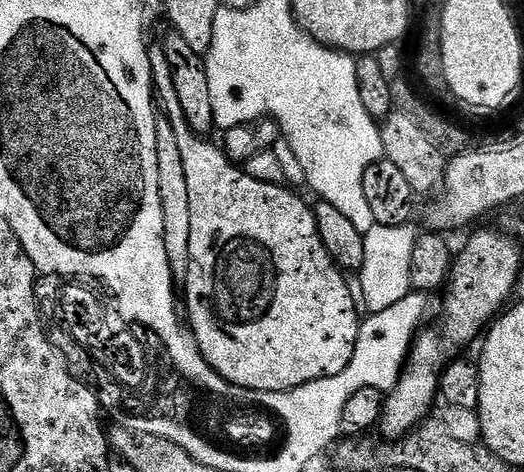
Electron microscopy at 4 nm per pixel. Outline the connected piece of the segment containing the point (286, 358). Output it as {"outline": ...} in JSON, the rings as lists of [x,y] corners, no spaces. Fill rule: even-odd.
{"outline":[[[159,46],[150,47],[149,63],[152,68],[153,86],[158,103],[165,105],[164,117],[168,118],[169,123],[175,128],[175,136],[179,140],[179,152],[183,152],[183,172],[187,176],[187,192],[191,192],[191,260],[183,283],[183,289],[185,289],[185,294],[183,290],[183,306],[184,309],[185,306],[189,309],[187,326],[193,331],[204,365],[210,366],[214,370],[212,373],[218,379],[235,384],[239,388],[258,392],[294,390],[308,382],[343,372],[343,368],[351,364],[351,356],[355,356],[363,318],[357,314],[355,303],[351,300],[351,294],[345,283],[345,274],[329,255],[327,248],[323,248],[323,240],[319,240],[319,228],[315,224],[313,206],[305,203],[297,195],[300,193],[288,185],[276,186],[270,182],[255,180],[255,176],[251,176],[244,168],[235,164],[218,143],[216,146],[213,142],[205,142],[209,140],[193,131],[191,124],[187,124],[187,116],[183,116],[183,107],[179,105],[179,95],[176,94],[175,84],[172,83],[171,68],[168,67],[167,58]]]}

